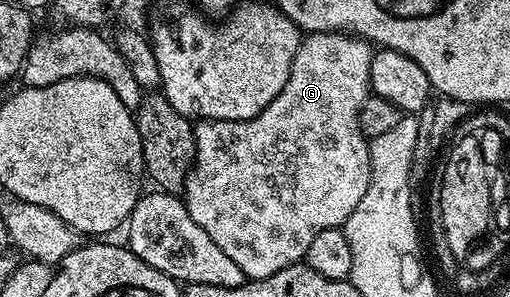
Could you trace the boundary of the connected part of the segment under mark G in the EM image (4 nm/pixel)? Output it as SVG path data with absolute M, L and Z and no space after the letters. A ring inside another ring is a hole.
M342 31L307 33L300 40L299 50L293 59L289 83L285 83L281 95L277 95L277 99L273 99L273 103L269 103L269 107L265 107L261 115L257 115L252 121L199 121L194 126L195 160L185 186L187 210L189 215L193 215L194 221L208 233L209 239L213 239L213 243L217 243L217 247L221 247L221 251L225 251L225 255L229 255L229 259L233 259L233 263L241 267L244 278L260 281L285 267L300 264L307 256L309 243L313 243L313 239L317 239L321 231L346 226L349 215L353 215L358 210L361 195L365 195L372 188L370 186L373 184L371 147L369 138L359 125L359 112L362 105L372 95L369 79L372 56L372 42L358 35Z

